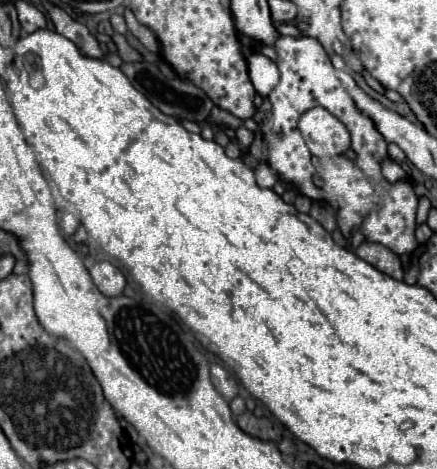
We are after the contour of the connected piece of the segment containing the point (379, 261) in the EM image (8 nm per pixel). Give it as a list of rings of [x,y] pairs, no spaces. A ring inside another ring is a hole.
[[[363,242],[355,254],[359,258],[363,258],[365,262],[371,262],[371,266],[375,266],[379,272],[395,278],[395,280],[403,280],[403,270],[401,270],[401,262],[399,258],[385,248],[383,244],[375,244],[375,242]]]

